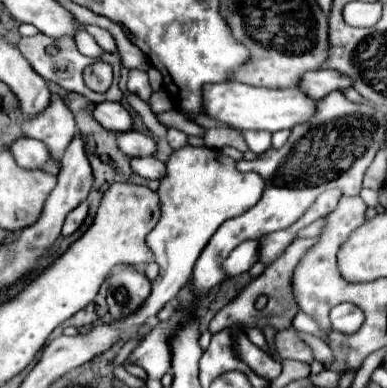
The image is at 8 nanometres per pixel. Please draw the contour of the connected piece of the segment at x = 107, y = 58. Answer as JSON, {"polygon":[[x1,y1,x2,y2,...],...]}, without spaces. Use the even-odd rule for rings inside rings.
{"polygon":[[37,33,37,35,33,35,33,37,21,39,21,41,17,43,17,47,19,47,19,51,29,59,31,67,33,67,45,81,53,81,53,83,57,83,59,87,63,87,63,89,67,89,67,91,81,93,81,95,89,97,89,99,95,101,95,103,101,103,101,101,121,101,121,97,123,97,123,93,121,93,121,89,119,89,119,53,105,53,103,57,99,57,99,61,105,61,105,63,109,63,109,65,113,67,113,83,111,83,109,91,105,91,105,93,95,93,95,91,91,91,91,89,83,83,83,69,85,69,87,65,95,63,97,59,91,59,91,57,81,55,81,53,77,51,77,47,75,47,75,41,73,41,71,37,49,39,47,35],[47,47,57,47,57,53,55,53,55,55,47,53]]}

